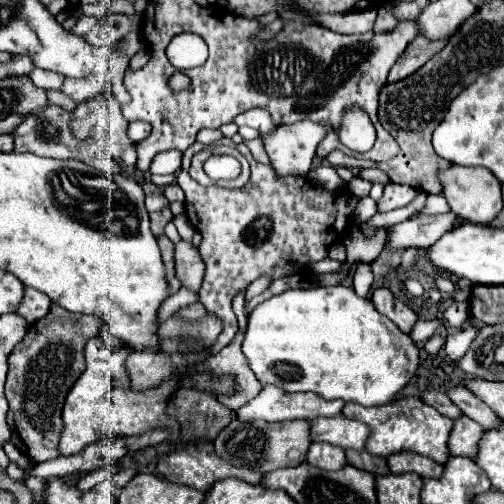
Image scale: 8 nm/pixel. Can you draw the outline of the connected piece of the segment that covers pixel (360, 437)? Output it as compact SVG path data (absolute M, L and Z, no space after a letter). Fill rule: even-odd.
M334 416L326 420L312 420L312 438L314 442L328 442L344 450L362 452L366 448L370 428L364 422L350 420L344 416Z

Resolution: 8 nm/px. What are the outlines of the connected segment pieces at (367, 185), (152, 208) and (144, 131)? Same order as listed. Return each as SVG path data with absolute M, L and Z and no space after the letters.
M354 176L354 178L348 182L348 188L352 190L354 196L364 198L364 196L368 196L368 192L370 192L370 188L372 188L372 182L368 182L368 180L360 178L360 176Z
M156 194L156 196L148 196L146 198L148 212L160 212L160 210L164 210L168 206L170 206L170 202L164 198L164 194Z
M138 120L138 122L130 122L126 134L128 134L128 138L130 138L134 144L138 144L140 140L144 140L144 138L150 134L150 124L140 122L140 120Z

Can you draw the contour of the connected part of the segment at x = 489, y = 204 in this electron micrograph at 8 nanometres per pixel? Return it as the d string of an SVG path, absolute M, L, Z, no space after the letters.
M452 164L448 170L438 172L438 180L442 184L442 194L448 200L452 212L468 222L478 222L478 224L490 224L494 216L502 210L502 192L500 192L500 182L486 172L486 168L466 168L466 166L456 166Z

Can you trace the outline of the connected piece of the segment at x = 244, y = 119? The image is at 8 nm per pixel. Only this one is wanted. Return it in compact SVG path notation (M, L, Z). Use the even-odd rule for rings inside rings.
M252 108L252 110L244 112L244 114L238 114L238 116L234 118L234 122L236 122L238 126L256 128L260 134L270 134L270 132L276 128L276 126L272 124L270 112L264 110L264 108Z

